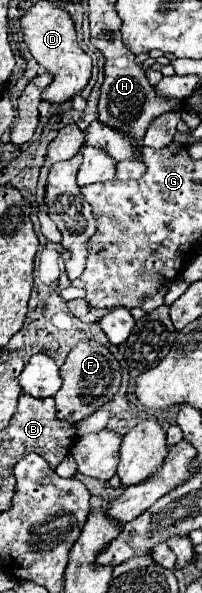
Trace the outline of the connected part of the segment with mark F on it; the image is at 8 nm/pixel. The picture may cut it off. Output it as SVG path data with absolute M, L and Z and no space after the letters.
M82 341L68 353L64 365L60 367L60 375L62 375L62 387L54 395L56 417L68 423L78 423L96 409L100 409L118 391L122 379L120 365L114 359L114 355L104 345L92 341Z

